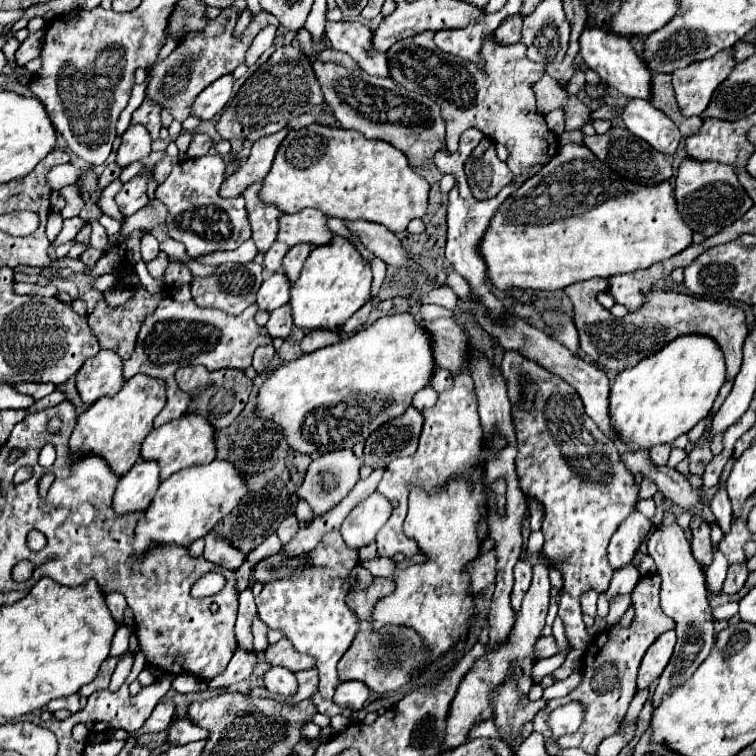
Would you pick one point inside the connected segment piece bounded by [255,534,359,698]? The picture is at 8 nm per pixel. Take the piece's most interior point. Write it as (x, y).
(321, 625)

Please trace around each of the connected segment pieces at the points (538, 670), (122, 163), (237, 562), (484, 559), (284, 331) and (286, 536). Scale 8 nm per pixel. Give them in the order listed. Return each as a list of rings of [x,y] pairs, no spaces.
[[[567,646],[567,650],[565,650],[563,654],[557,654],[557,656],[551,656],[551,658],[545,658],[545,660],[535,662],[535,666],[533,666],[533,678],[535,678],[535,682],[539,684],[539,682],[543,680],[543,676],[547,676],[547,674],[551,674],[553,670],[557,670],[557,668],[565,662],[569,650],[571,650],[571,646]]]
[[[131,124],[121,138],[121,146],[117,150],[115,162],[119,168],[127,168],[129,164],[147,158],[149,152],[151,152],[151,138],[147,130],[141,124]]]
[[[209,532],[205,536],[205,554],[203,554],[203,558],[213,562],[213,564],[219,564],[219,566],[223,566],[227,570],[237,570],[245,562],[243,552],[235,550],[233,546],[229,546],[215,532]]]
[[[489,550],[471,562],[471,590],[479,592],[489,584],[495,584],[495,552]]]
[[[285,304],[285,306],[277,308],[277,310],[273,310],[271,316],[269,316],[269,322],[265,324],[265,328],[267,328],[267,332],[269,332],[273,338],[275,338],[275,336],[277,336],[277,338],[287,338],[289,332],[291,332],[291,328],[293,328],[291,306]]]
[[[289,516],[289,518],[285,518],[285,520],[279,524],[279,528],[277,528],[277,536],[279,536],[279,540],[281,540],[283,544],[287,544],[287,542],[295,536],[297,530],[299,530],[299,522],[297,522],[297,518],[295,518],[295,516]]]

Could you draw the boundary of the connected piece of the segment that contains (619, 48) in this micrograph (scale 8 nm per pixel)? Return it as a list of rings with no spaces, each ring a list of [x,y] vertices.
[[[585,28],[581,34],[581,56],[585,64],[601,76],[609,86],[613,86],[617,92],[621,92],[627,98],[651,98],[651,72],[635,52],[633,44],[629,44],[627,38],[607,34],[601,28]]]

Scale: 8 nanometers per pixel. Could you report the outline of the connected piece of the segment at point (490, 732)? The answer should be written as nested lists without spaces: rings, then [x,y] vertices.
[[[487,720],[487,722],[477,724],[477,726],[473,728],[473,732],[469,734],[469,738],[467,738],[467,740],[475,740],[475,738],[479,738],[479,736],[487,736],[487,738],[497,736],[499,740],[503,738],[503,736],[501,736],[501,732],[499,732],[499,728],[495,726],[495,722],[493,722],[493,720]]]

